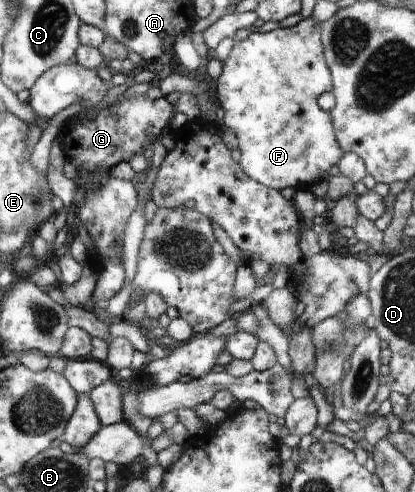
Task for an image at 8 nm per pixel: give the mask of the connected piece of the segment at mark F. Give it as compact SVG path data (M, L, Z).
M315 17L303 18L293 27L275 28L267 33L251 33L235 45L223 62L221 75L215 79L215 94L225 111L223 125L229 127L238 139L241 152L240 166L251 179L265 187L281 191L291 187L311 191L317 181L327 181L327 169L345 153L339 147L334 131L333 117L317 105L317 98L334 89L321 41L322 23Z

